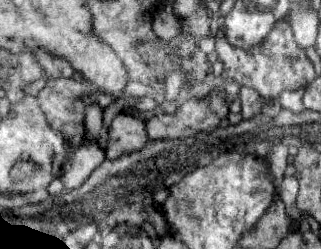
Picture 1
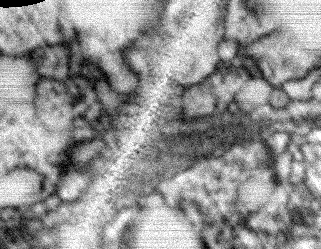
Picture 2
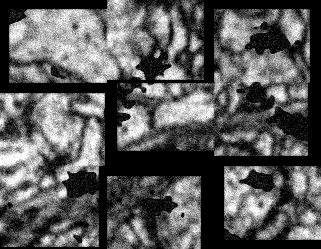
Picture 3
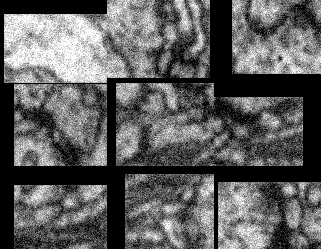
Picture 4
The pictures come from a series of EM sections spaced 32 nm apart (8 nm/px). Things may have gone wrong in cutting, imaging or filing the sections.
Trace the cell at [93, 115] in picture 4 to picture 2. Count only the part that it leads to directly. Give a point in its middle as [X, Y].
[58, 104]

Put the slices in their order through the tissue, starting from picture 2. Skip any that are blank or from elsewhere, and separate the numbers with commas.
2, 1, 3, 4

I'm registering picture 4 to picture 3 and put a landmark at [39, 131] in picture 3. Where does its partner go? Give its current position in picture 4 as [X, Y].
[55, 121]

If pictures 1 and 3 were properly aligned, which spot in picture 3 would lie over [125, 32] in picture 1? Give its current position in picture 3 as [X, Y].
[115, 29]

